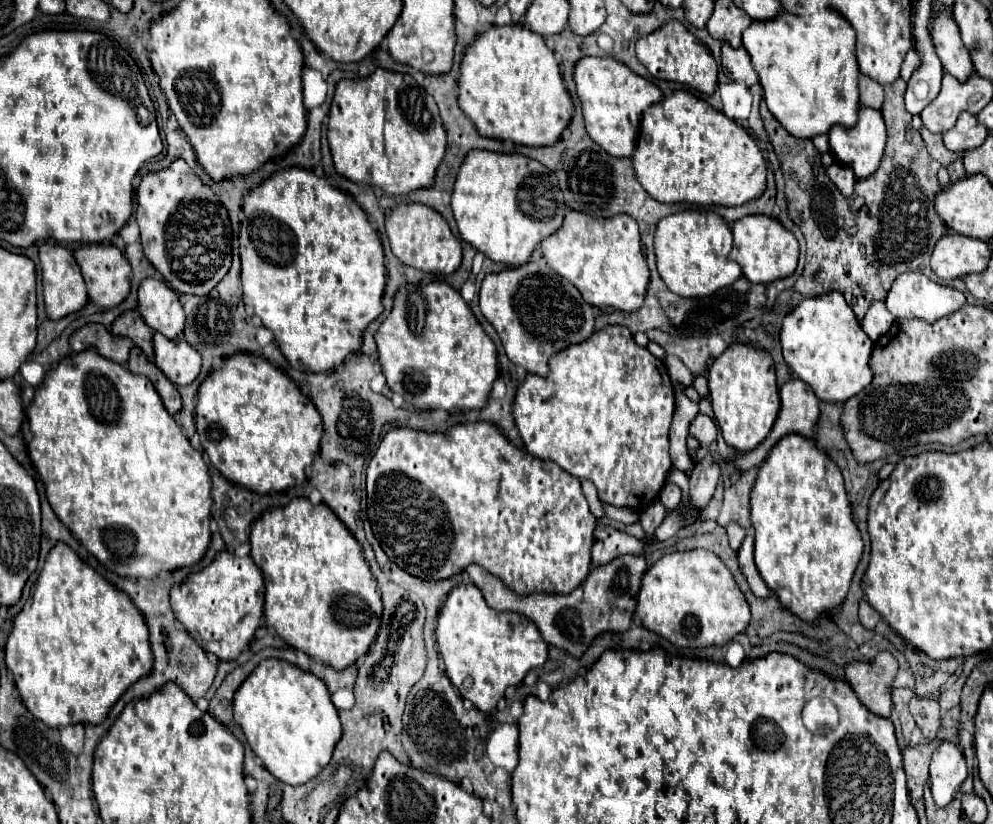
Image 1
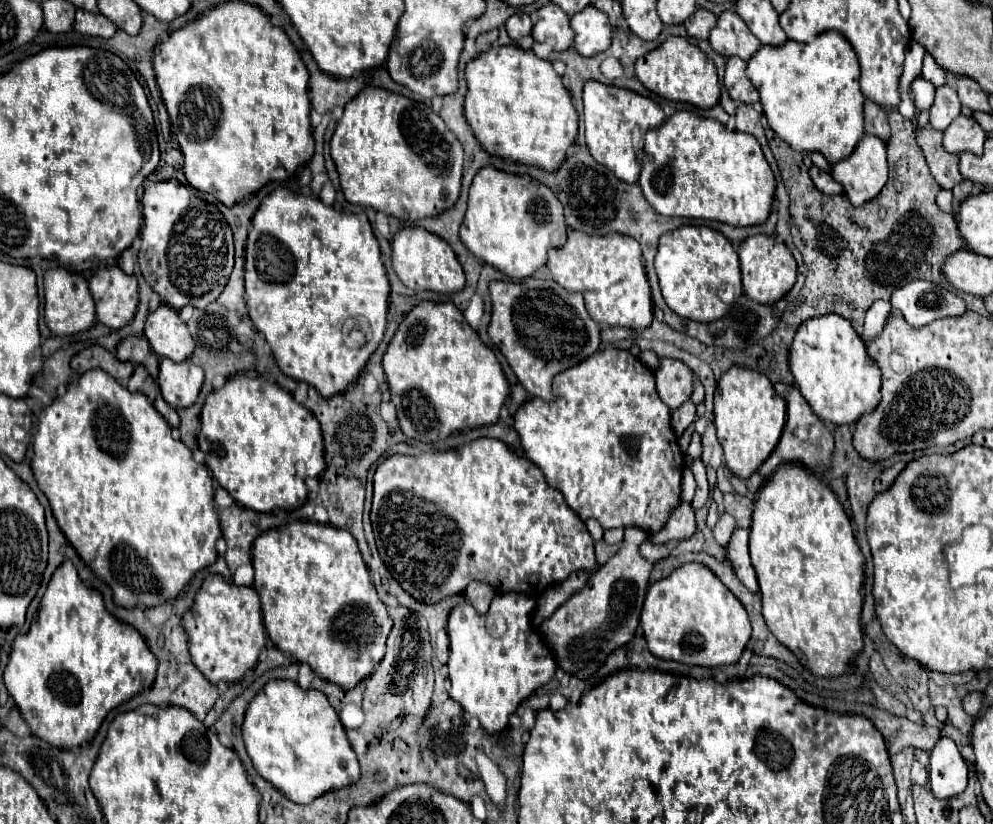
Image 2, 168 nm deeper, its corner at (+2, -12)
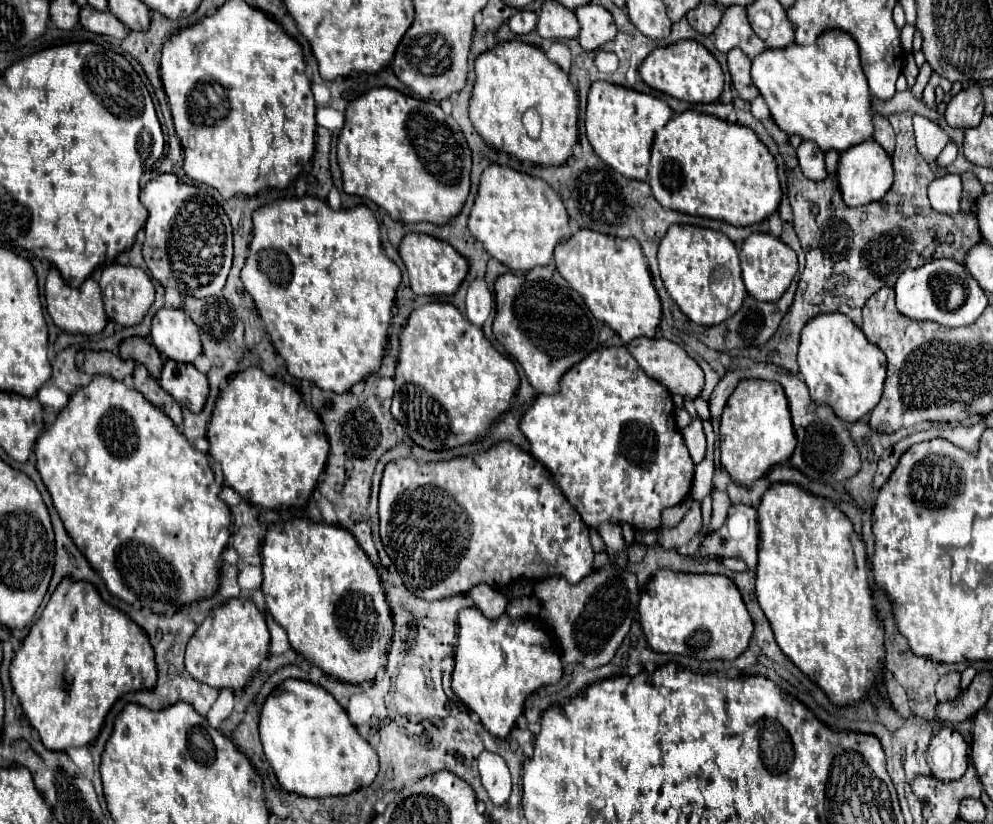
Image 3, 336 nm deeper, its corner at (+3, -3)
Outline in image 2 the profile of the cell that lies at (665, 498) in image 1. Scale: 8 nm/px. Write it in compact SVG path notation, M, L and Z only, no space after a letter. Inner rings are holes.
M681 503L669 517L667 525L661 531L649 535L648 540L655 545L669 541L685 541L691 539L695 531L695 511L689 503Z

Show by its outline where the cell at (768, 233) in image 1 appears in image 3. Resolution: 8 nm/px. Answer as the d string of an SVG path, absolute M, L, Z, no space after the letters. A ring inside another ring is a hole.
M754 232L744 240L740 250L740 264L742 264L742 278L748 294L758 298L760 302L776 302L790 286L794 274L798 272L796 252L792 252L790 246L786 246L780 238L762 232Z

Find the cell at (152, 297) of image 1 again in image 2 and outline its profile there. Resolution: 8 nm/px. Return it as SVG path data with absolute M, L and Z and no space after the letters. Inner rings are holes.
M159 305L149 313L145 321L145 337L159 357L167 357L175 363L189 359L195 349L187 325L179 319L177 311L167 305Z

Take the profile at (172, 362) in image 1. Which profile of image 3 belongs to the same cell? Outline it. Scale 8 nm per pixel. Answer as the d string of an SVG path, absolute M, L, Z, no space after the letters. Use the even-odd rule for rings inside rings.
M166 360L160 376L160 386L190 412L200 412L208 396L206 374L194 368L194 364Z

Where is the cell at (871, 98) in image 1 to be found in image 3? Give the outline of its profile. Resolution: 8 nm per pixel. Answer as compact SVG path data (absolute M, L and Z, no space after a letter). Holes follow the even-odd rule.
M874 114L872 122L874 122L874 140L880 142L886 152L892 152L894 150L894 130L892 130L888 118Z

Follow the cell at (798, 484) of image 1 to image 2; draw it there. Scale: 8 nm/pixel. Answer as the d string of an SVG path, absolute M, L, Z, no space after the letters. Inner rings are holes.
M791 463L791 465L783 465L779 467L769 481L763 485L763 489L759 491L757 503L755 503L755 511L753 511L753 523L751 523L751 539L749 539L749 549L751 549L751 561L753 567L757 571L757 579L759 579L759 591L761 591L761 599L763 599L763 617L765 623L769 627L769 631L787 647L795 653L795 657L801 661L803 667L807 667L815 677L839 677L843 673L849 671L849 667L853 665L853 659L861 653L863 649L863 625L861 625L861 605L863 605L863 555L861 549L855 541L853 535L853 527L849 517L845 515L841 503L837 501L835 493L823 483L819 481L815 475L811 475L803 465L799 463Z

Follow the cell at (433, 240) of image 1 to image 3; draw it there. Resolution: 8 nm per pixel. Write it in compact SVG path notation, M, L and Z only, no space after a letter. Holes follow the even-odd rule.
M416 232L406 234L398 246L398 252L406 264L410 276L410 288L416 294L438 294L438 296L454 294L468 272L466 258L462 258L450 244L434 240L434 236L428 234L416 234Z

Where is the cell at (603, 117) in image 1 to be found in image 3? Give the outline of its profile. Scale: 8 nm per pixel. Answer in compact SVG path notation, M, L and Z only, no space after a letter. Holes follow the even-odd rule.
M594 82L588 92L584 124L594 152L606 160L606 164L630 180L646 180L654 132L662 128L670 116L670 106L660 98L610 82Z

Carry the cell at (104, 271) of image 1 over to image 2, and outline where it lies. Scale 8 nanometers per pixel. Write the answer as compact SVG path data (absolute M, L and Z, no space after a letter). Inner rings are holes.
M105 267L99 269L91 279L89 279L89 287L91 293L95 297L95 305L97 305L97 321L107 325L109 329L121 329L127 323L131 323L131 319L135 317L137 305L139 305L139 291L137 291L137 279L133 275L125 275L119 267Z

